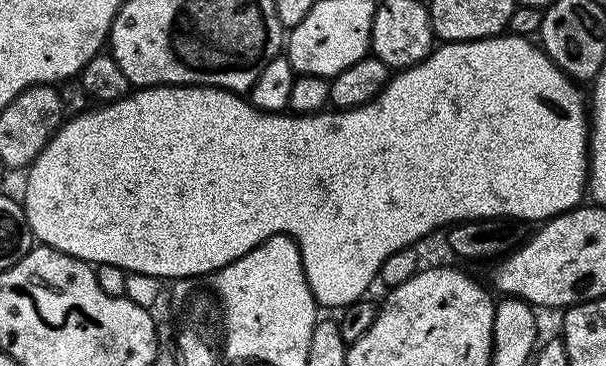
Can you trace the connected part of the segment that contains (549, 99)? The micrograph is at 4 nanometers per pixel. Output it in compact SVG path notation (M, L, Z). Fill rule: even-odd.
M501 34L498 36L487 36L481 40L467 40L466 42L454 42L453 44L444 42L439 46L433 47L432 52L420 64L415 64L409 68L399 69L389 79L388 85L380 91L375 98L370 102L366 102L360 108L345 108L343 110L325 110L322 112L314 112L311 116L297 116L295 114L285 114L284 112L259 112L255 106L248 103L243 95L228 92L225 88L194 88L191 86L165 86L163 88L142 88L139 90L129 91L128 95L122 97L118 102L113 104L106 104L103 106L93 107L91 110L84 111L80 116L72 119L65 119L64 123L60 125L60 129L56 131L50 138L48 145L42 149L38 154L38 158L32 161L30 167L27 169L28 181L24 184L24 196L22 195L22 203L24 206L24 213L28 219L28 224L32 227L33 237L41 245L56 248L60 252L65 252L67 256L72 256L76 260L85 261L93 266L98 264L113 264L119 268L124 269L125 272L141 272L147 276L158 276L161 278L169 278L170 281L176 282L181 278L193 278L192 276L204 276L213 274L224 268L230 263L234 263L236 259L242 258L248 251L254 250L264 240L269 239L274 235L287 235L300 245L301 264L304 267L306 282L309 284L309 289L312 291L313 298L316 300L317 305L328 308L336 308L335 310L343 310L348 305L353 304L354 301L361 299L365 295L364 292L371 286L372 280L377 279L382 262L386 262L386 258L390 258L390 254L394 254L403 248L410 248L419 245L419 240L423 236L428 236L431 232L436 232L447 229L453 224L462 224L465 220L495 220L499 221L501 218L507 218L512 222L520 222L516 220L536 220L535 222L543 222L550 220L554 216L560 216L563 212L571 212L573 208L581 203L580 200L586 196L586 185L588 182L588 137L590 135L590 108L586 103L586 96L580 93L581 85L577 81L572 80L564 75L564 71L554 63L552 59L544 52L539 43L533 42L526 36L513 36L511 34Z

